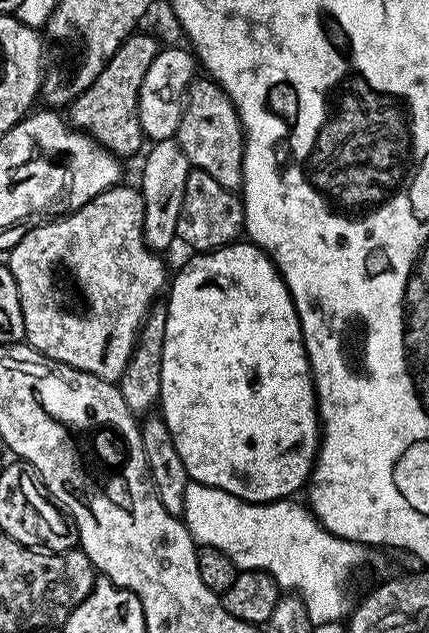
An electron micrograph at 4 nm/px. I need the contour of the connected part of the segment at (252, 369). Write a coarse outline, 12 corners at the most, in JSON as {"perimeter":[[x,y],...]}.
{"perimeter":[[252,242],[167,288],[159,415],[190,481],[296,497],[321,421]]}

